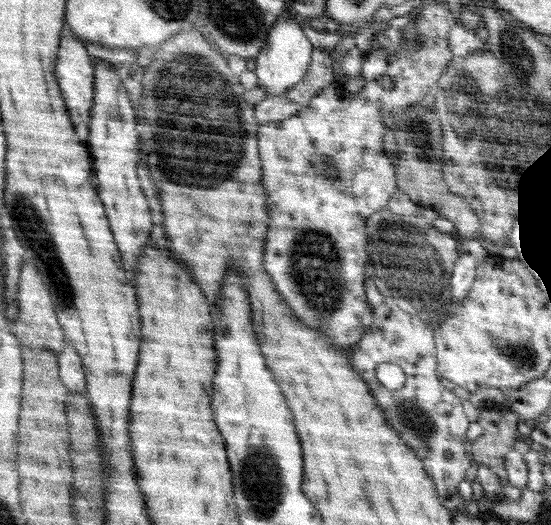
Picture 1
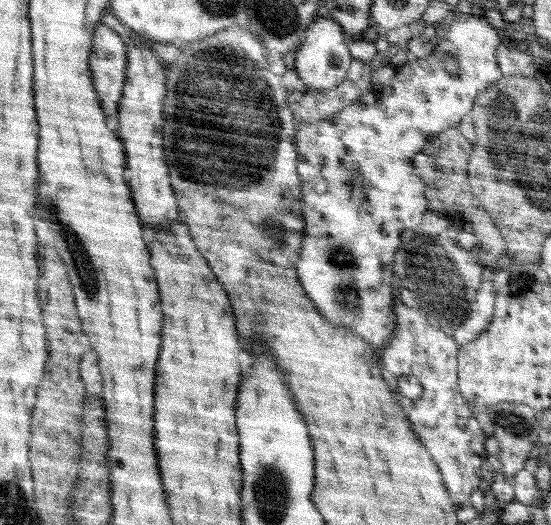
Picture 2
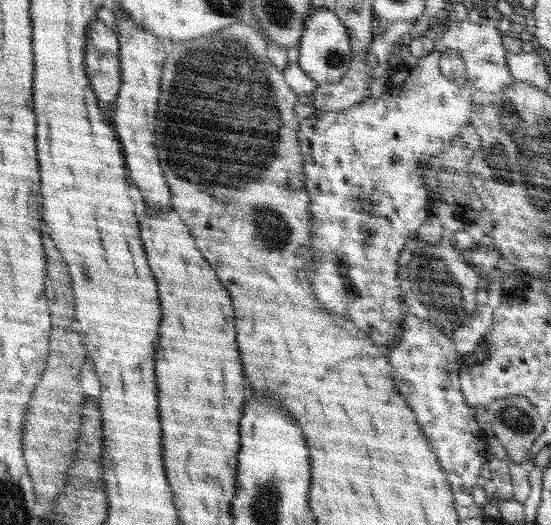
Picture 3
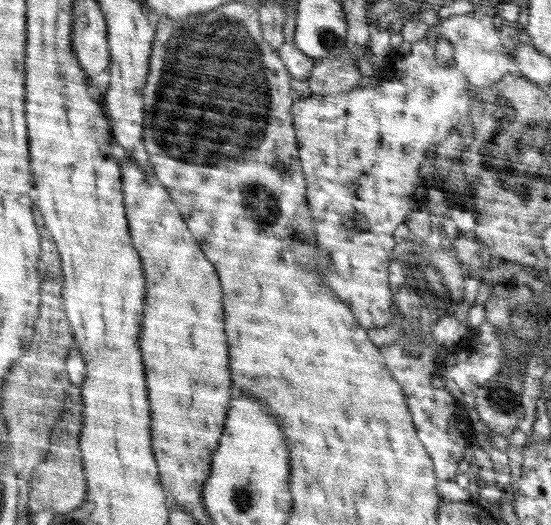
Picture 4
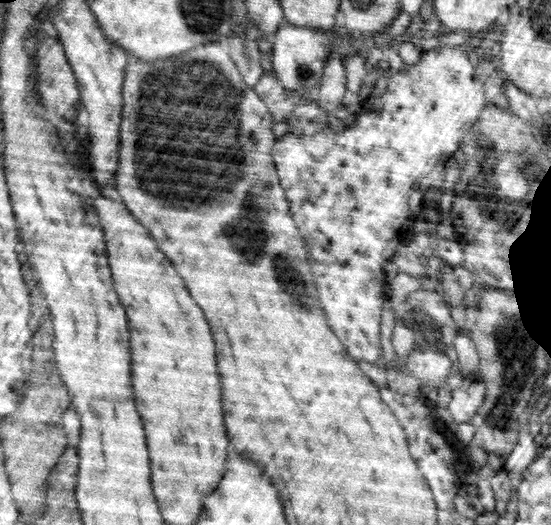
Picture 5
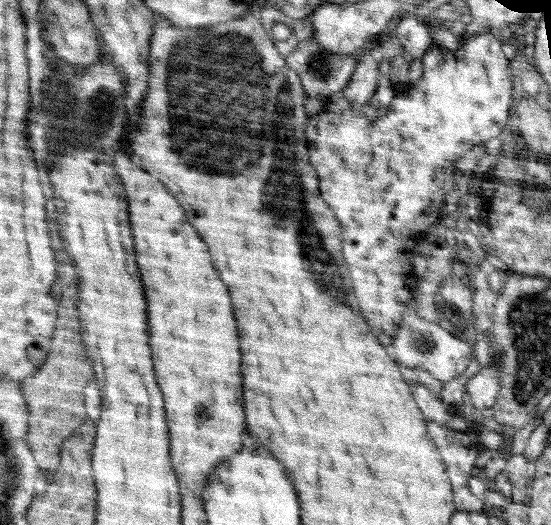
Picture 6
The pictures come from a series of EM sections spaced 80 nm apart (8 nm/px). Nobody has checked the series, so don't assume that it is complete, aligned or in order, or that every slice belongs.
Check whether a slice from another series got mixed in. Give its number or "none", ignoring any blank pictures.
none

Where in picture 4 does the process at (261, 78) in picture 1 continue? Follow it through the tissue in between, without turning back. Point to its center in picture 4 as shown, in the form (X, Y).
(321, 33)

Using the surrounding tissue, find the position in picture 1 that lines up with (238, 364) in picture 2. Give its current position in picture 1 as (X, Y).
(218, 362)

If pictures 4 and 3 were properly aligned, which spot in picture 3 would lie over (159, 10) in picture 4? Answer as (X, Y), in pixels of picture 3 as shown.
(166, 30)

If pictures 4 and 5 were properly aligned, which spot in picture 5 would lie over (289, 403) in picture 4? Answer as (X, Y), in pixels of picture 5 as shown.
(285, 443)

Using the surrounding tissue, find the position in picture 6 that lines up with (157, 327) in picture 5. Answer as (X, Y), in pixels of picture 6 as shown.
(180, 300)

